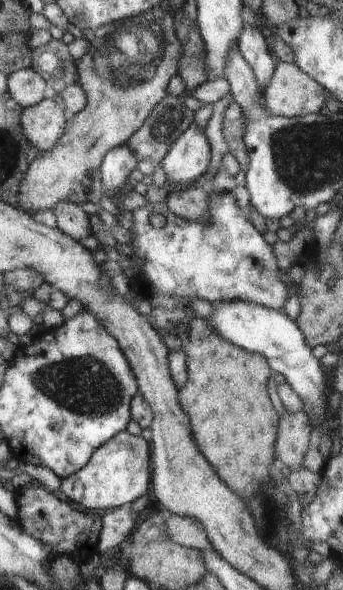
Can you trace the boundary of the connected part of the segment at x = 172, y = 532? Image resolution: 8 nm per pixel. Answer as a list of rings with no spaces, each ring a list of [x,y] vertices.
[[[171,514],[165,523],[167,533],[175,543],[198,549],[200,552],[213,551],[213,545],[200,521],[187,516]]]

